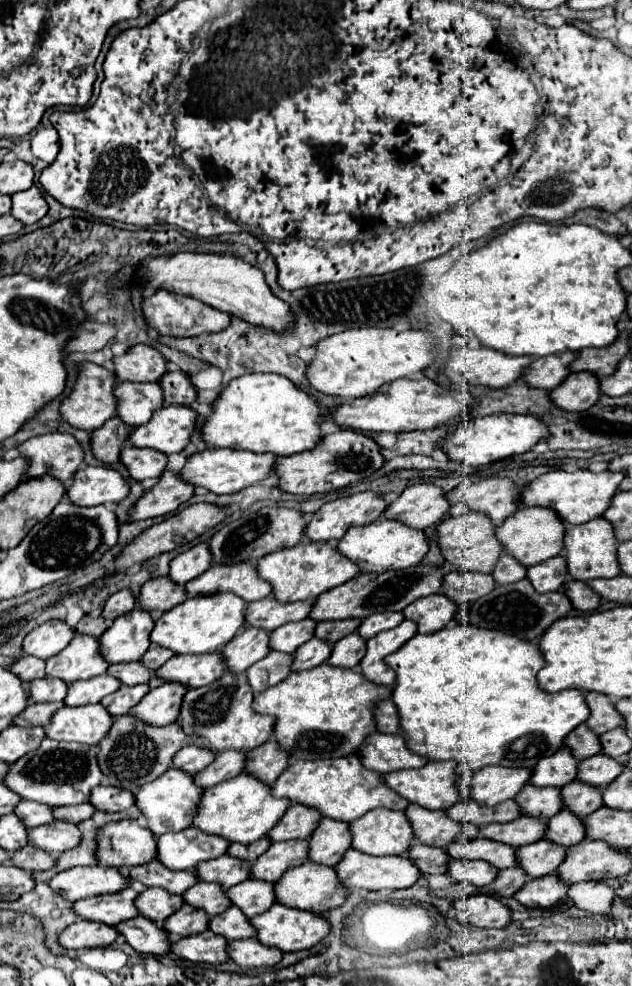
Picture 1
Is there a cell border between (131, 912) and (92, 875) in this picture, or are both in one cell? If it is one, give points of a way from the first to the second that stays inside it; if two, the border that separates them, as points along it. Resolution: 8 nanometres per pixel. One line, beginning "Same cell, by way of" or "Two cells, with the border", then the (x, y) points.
Two cells, with the border (73, 903), (84, 898), (91, 898), (92, 896), (121, 892), (130, 887)

